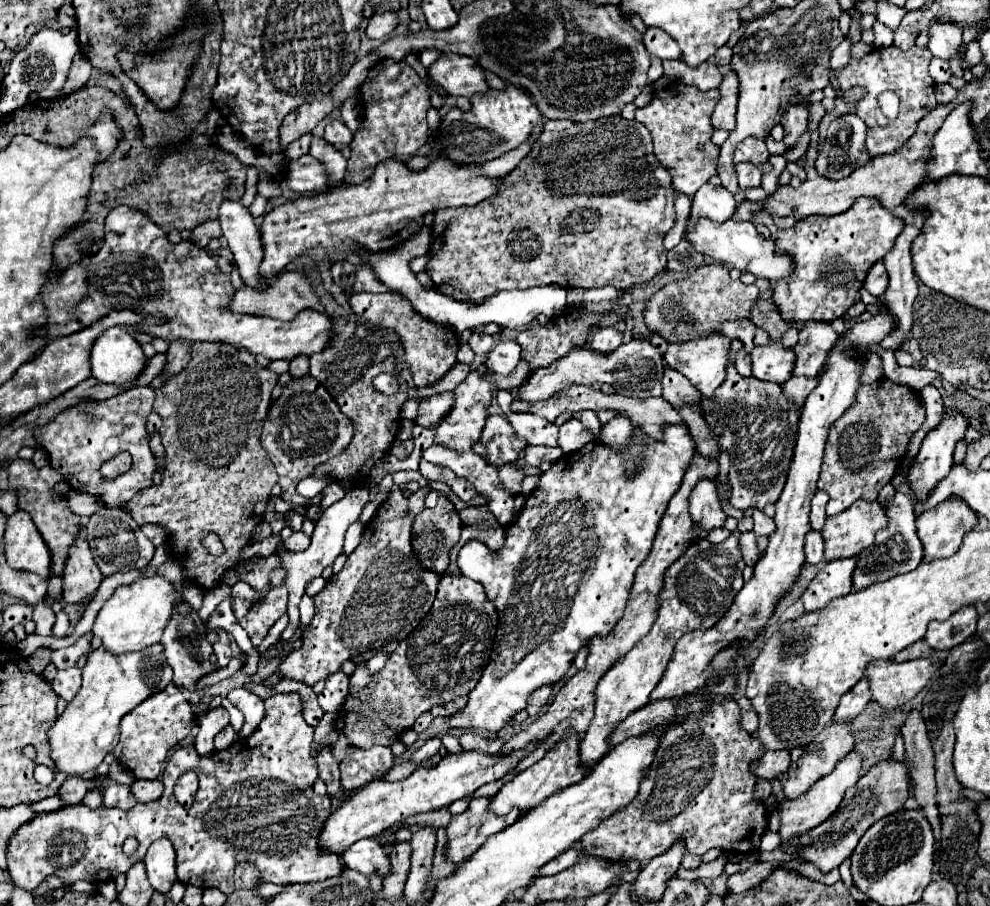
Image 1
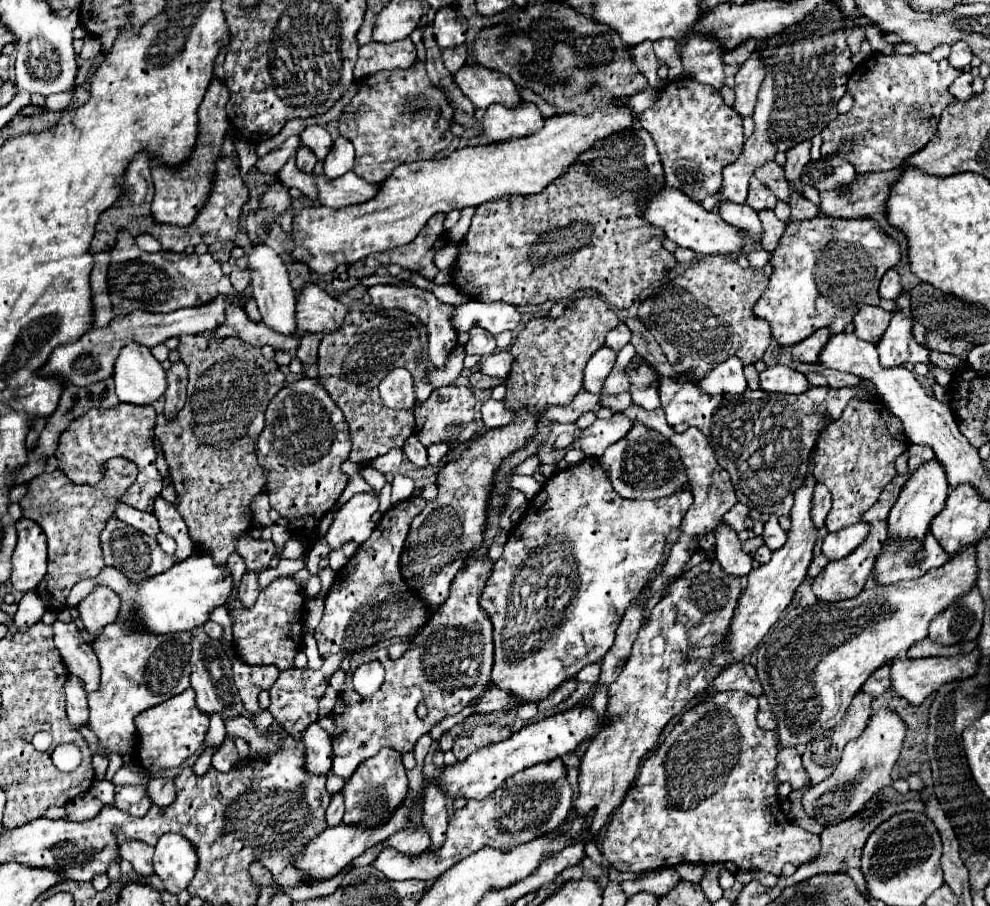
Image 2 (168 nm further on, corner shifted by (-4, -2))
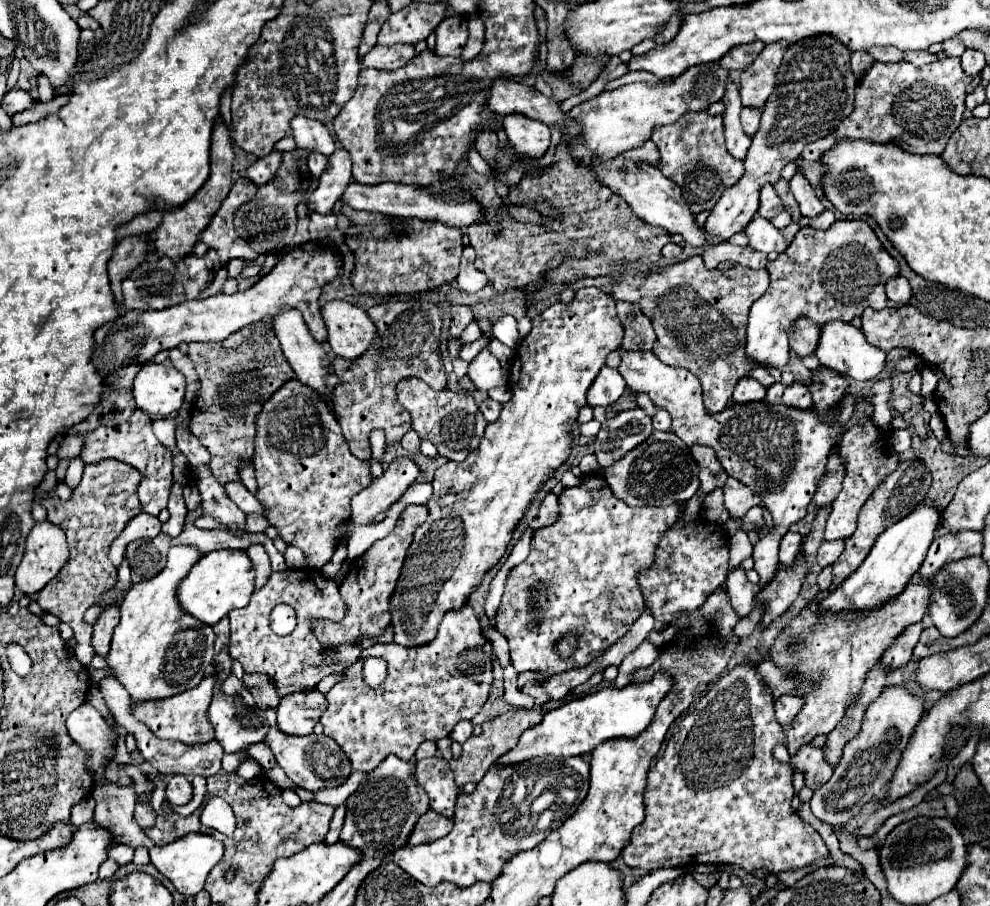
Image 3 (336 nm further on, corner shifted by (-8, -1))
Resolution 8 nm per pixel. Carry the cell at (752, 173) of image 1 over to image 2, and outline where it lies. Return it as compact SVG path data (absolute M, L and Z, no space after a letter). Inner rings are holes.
M752 177L746 203L748 203L752 209L760 211L760 209L774 209L774 205L778 203L778 199L774 197L774 193L772 193L766 185L762 185L756 177Z

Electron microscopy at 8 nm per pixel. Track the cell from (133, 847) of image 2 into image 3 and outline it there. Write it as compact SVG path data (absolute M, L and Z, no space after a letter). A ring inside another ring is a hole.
M104 784L92 790L96 800L94 820L108 828L120 842L130 848L146 846L152 848L152 840L146 832L134 822L134 806L136 806L136 792L134 786L118 786L118 784Z

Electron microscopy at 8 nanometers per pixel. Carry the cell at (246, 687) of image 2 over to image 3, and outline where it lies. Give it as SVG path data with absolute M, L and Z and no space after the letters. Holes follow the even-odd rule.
M246 674L244 676L244 686L250 690L250 694L256 700L256 706L266 710L266 708L276 708L280 698L276 694L274 684L268 680L264 674Z

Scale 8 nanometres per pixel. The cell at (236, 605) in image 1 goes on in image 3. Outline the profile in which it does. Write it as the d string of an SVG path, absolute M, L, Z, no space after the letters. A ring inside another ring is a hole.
M250 544L250 548L246 550L252 564L254 564L254 570L256 570L256 588L262 588L270 576L270 558L264 550L262 544Z

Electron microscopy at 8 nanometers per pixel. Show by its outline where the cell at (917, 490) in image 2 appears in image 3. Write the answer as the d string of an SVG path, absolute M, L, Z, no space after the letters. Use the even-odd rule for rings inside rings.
M918 506L910 516L886 528L884 534L878 536L874 548L860 564L860 568L856 568L856 572L852 572L852 576L848 576L840 588L834 588L820 602L818 612L824 614L824 612L842 612L842 610L856 610L856 612L872 610L892 600L892 596L898 596L922 566L926 552L934 540L934 532L938 524L940 524L940 512L936 508Z

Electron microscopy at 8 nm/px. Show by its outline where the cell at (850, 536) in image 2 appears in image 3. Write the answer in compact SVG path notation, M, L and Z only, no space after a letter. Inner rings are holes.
M834 540L834 542L822 542L822 546L818 548L818 554L816 554L816 562L826 568L826 566L832 566L834 560L842 554L844 550L844 540Z

